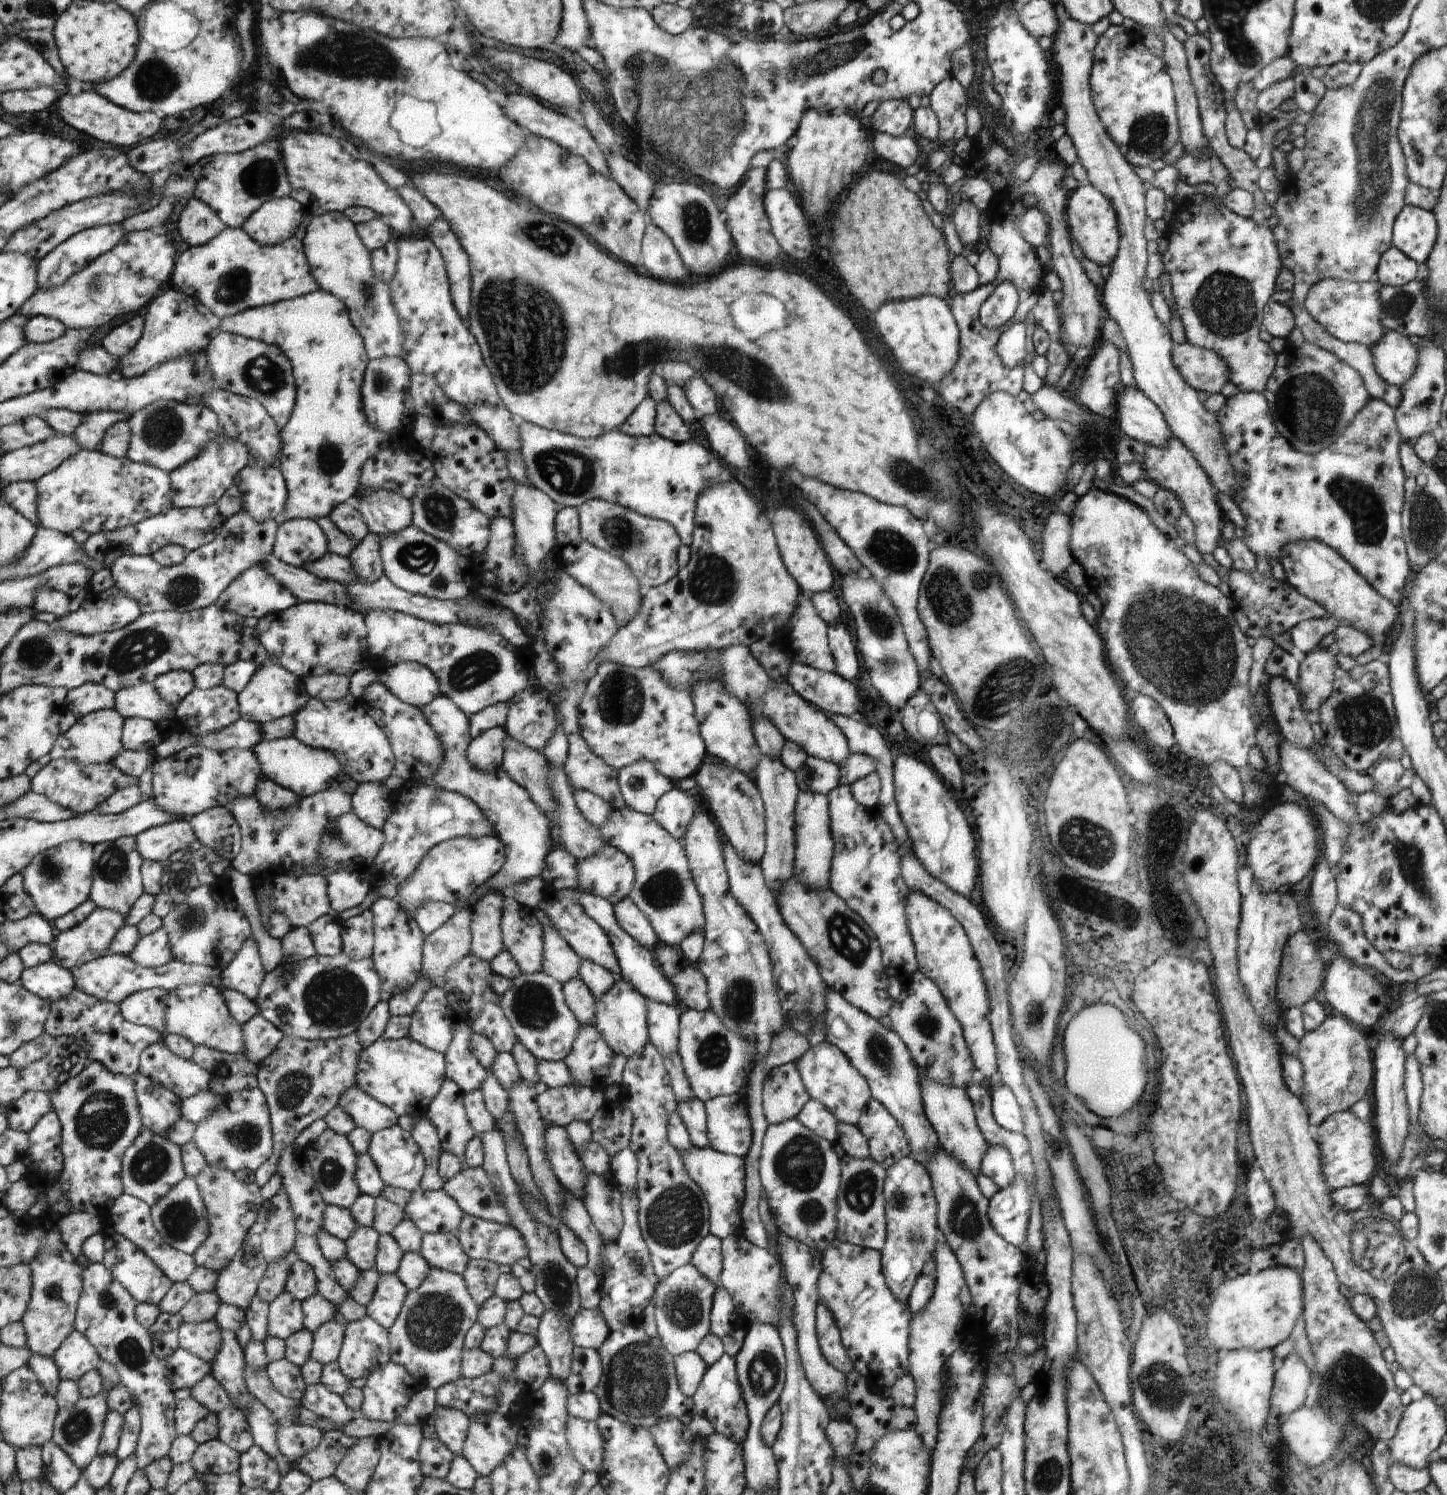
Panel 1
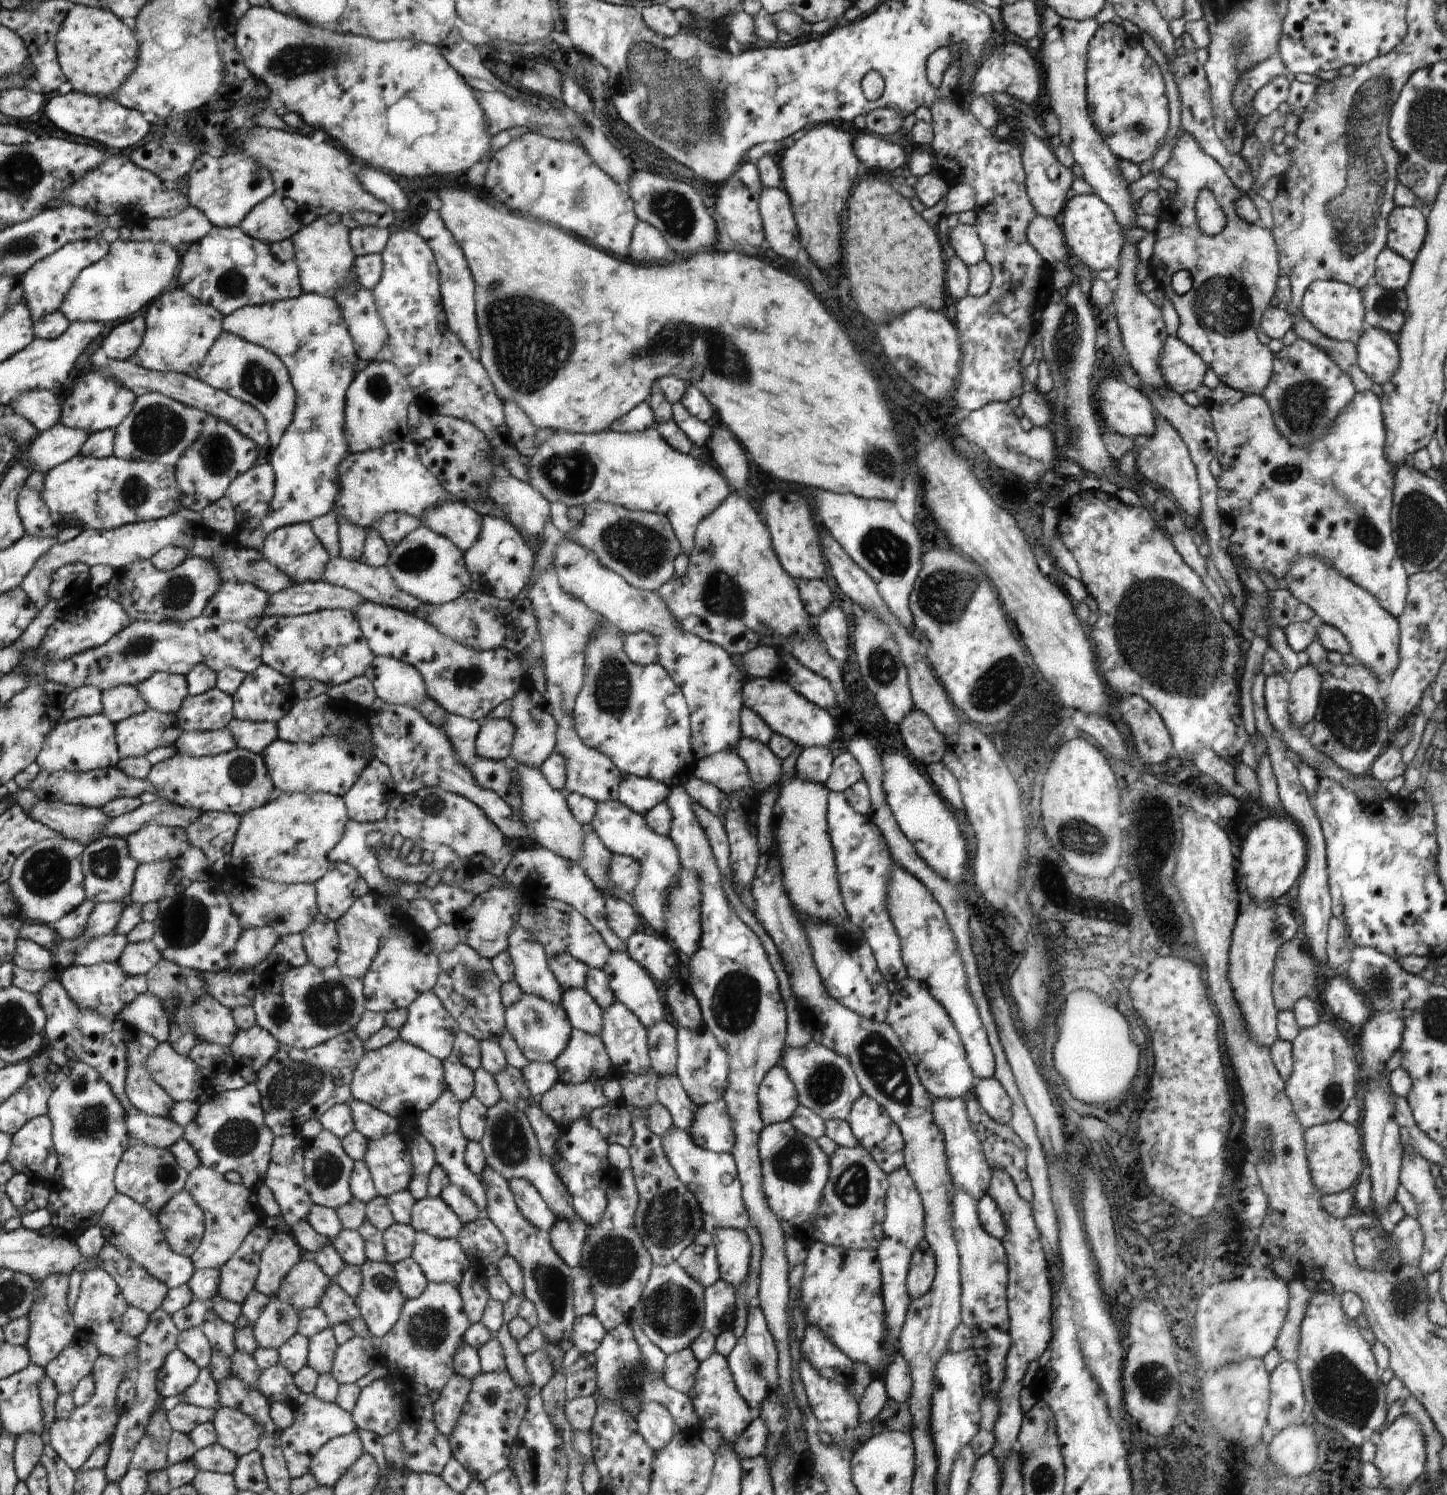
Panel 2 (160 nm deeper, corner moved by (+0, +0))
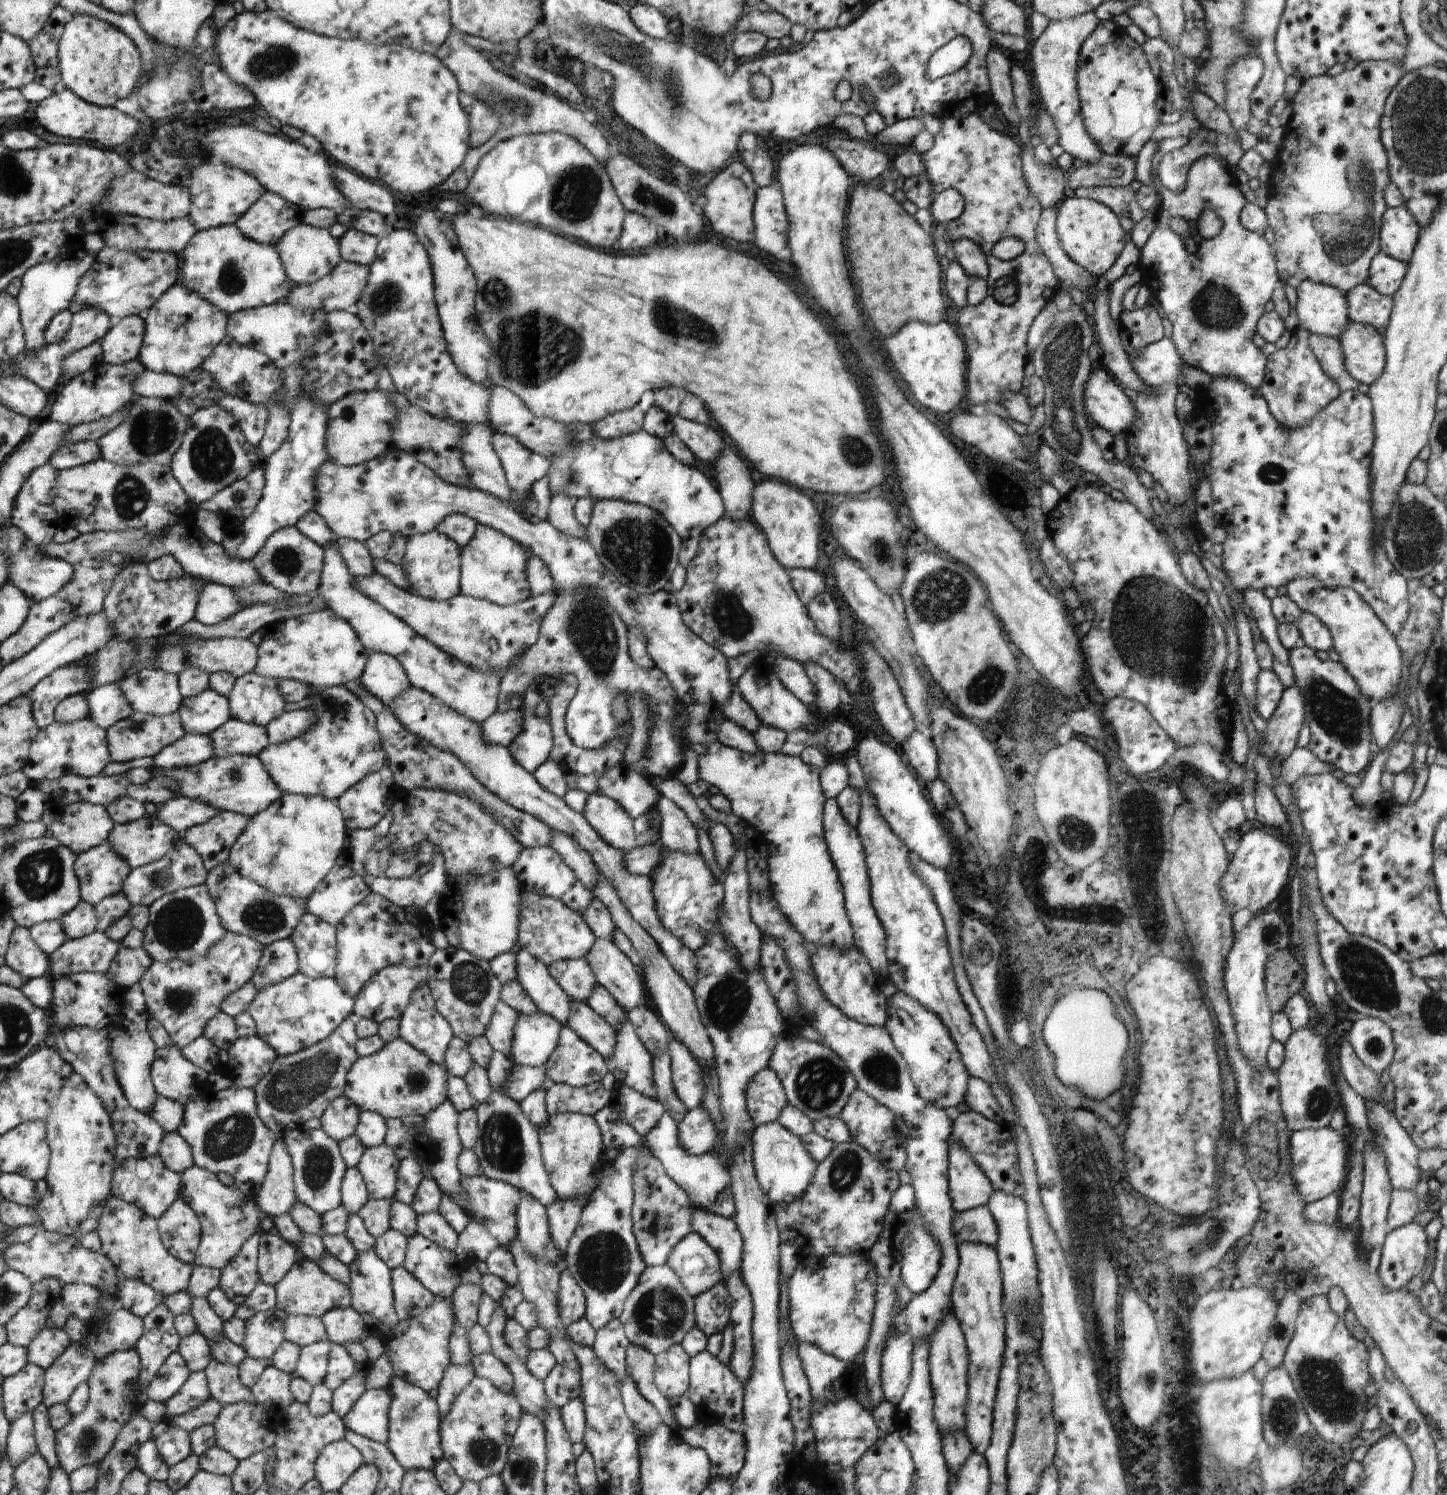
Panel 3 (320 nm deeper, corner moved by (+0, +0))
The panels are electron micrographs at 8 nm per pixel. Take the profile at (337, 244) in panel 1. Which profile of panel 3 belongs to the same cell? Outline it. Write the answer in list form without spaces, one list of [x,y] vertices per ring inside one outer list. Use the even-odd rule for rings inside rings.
[[[303,222],[286,232],[274,246],[281,255],[281,263],[294,285],[312,284],[326,276],[326,273],[332,271],[342,261],[341,254],[338,254],[338,240],[334,240],[328,230]]]

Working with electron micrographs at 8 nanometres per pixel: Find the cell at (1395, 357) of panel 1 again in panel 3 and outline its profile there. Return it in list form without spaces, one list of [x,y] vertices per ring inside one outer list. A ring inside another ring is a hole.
[[[1348,321],[1337,339],[1348,374],[1366,386],[1378,380],[1385,367],[1383,336],[1372,325]]]

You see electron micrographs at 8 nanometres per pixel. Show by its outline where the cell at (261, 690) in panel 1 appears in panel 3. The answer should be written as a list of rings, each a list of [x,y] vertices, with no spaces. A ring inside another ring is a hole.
[[[252,672],[236,678],[232,694],[228,696],[230,716],[243,723],[254,723],[265,727],[271,720],[284,714],[285,699],[278,692],[277,679],[258,676]]]

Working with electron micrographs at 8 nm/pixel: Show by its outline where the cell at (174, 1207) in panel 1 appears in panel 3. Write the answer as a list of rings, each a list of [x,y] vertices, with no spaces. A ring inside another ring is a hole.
[[[179,1196],[157,1220],[157,1227],[164,1248],[173,1257],[194,1266],[201,1239],[201,1224],[190,1205]]]

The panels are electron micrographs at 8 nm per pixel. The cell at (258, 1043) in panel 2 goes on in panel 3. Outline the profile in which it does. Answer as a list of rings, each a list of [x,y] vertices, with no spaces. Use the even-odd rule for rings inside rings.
[[[257,1034],[239,1036],[228,1050],[225,1070],[238,1089],[253,1089],[257,1082],[268,1074],[277,1053]]]

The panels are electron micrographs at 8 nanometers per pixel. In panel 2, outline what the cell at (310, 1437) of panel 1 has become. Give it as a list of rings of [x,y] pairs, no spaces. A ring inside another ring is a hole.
[[[301,1392],[292,1404],[295,1414],[294,1422],[281,1435],[281,1447],[289,1475],[292,1479],[310,1473],[311,1464],[316,1452],[325,1446],[330,1439],[349,1435],[357,1430],[351,1413],[341,1405],[320,1400],[313,1392]]]

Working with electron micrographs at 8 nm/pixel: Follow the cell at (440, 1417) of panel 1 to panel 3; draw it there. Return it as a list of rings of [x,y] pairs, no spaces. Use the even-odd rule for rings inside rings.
[[[450,1362],[449,1366],[446,1367],[444,1378],[438,1387],[439,1393],[435,1398],[438,1400],[442,1416],[450,1412],[455,1396],[459,1395],[475,1376],[472,1363],[461,1365]]]

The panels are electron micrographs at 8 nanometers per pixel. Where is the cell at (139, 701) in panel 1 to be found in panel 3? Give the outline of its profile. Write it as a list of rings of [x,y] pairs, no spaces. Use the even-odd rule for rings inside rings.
[[[117,683],[99,686],[87,696],[88,719],[107,729],[116,721],[126,718],[133,710]]]

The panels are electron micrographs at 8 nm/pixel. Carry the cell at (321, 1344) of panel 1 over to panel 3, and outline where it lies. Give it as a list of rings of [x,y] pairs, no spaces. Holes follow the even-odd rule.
[[[329,1340],[302,1347],[292,1376],[306,1380],[313,1387],[322,1383],[328,1371],[331,1347]]]

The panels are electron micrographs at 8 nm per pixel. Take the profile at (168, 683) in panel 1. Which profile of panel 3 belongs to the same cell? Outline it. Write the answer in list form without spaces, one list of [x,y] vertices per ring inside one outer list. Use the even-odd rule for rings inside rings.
[[[140,668],[116,683],[133,711],[162,717],[178,712],[184,702],[180,677],[162,668]]]

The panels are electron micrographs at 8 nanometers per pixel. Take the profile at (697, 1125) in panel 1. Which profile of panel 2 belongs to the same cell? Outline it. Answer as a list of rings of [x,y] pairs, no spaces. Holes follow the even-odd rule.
[[[675,1072],[659,1076],[657,1096],[662,1106],[670,1113],[673,1125],[684,1132],[689,1132],[698,1106],[686,1094]]]

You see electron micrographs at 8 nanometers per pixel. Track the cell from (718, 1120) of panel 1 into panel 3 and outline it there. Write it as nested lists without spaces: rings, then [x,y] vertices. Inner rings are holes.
[[[701,1106],[689,1110],[684,1115],[684,1118],[677,1123],[677,1127],[679,1144],[691,1155],[700,1156],[704,1153],[710,1153],[716,1145],[722,1143],[719,1139],[719,1134],[717,1133],[713,1120]]]

